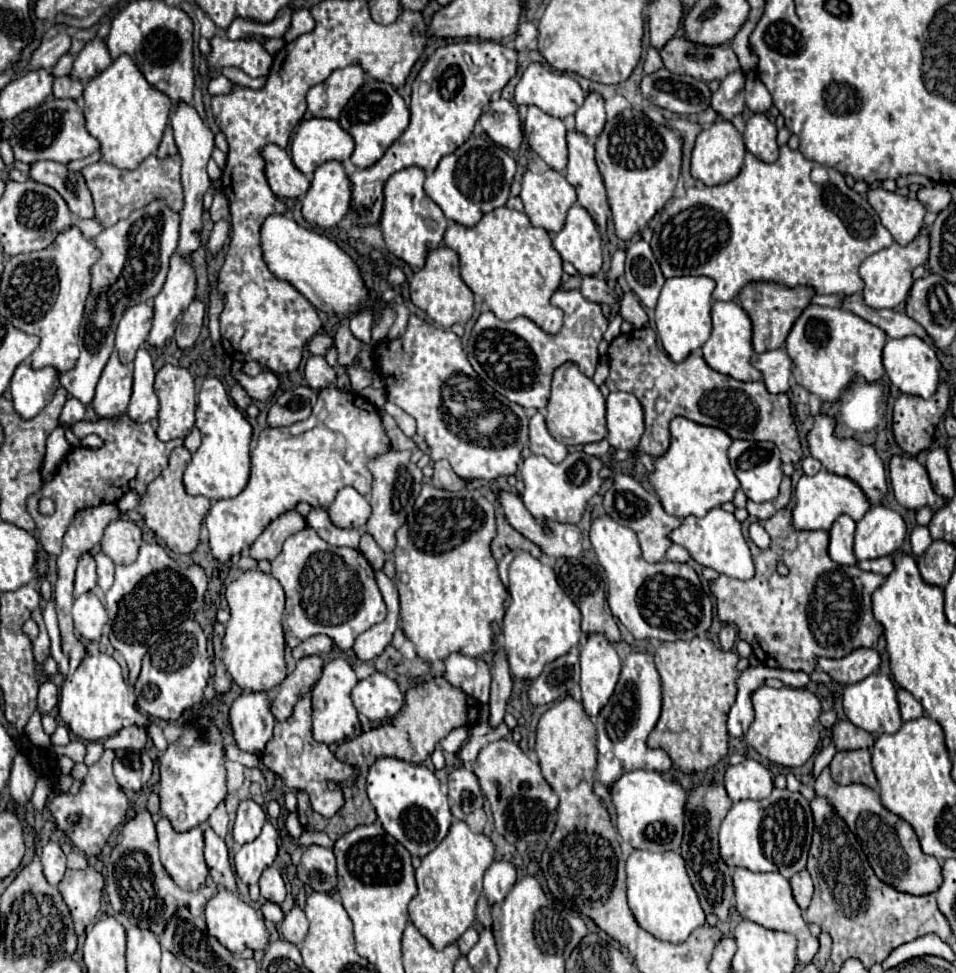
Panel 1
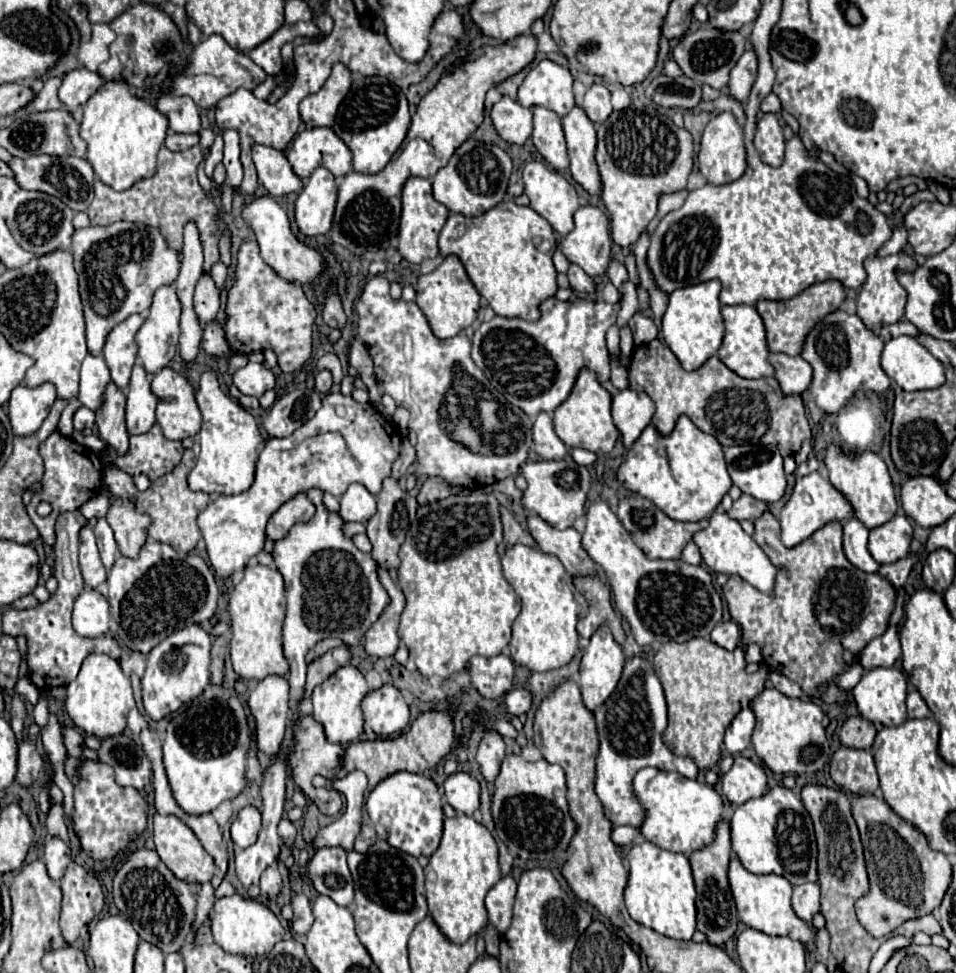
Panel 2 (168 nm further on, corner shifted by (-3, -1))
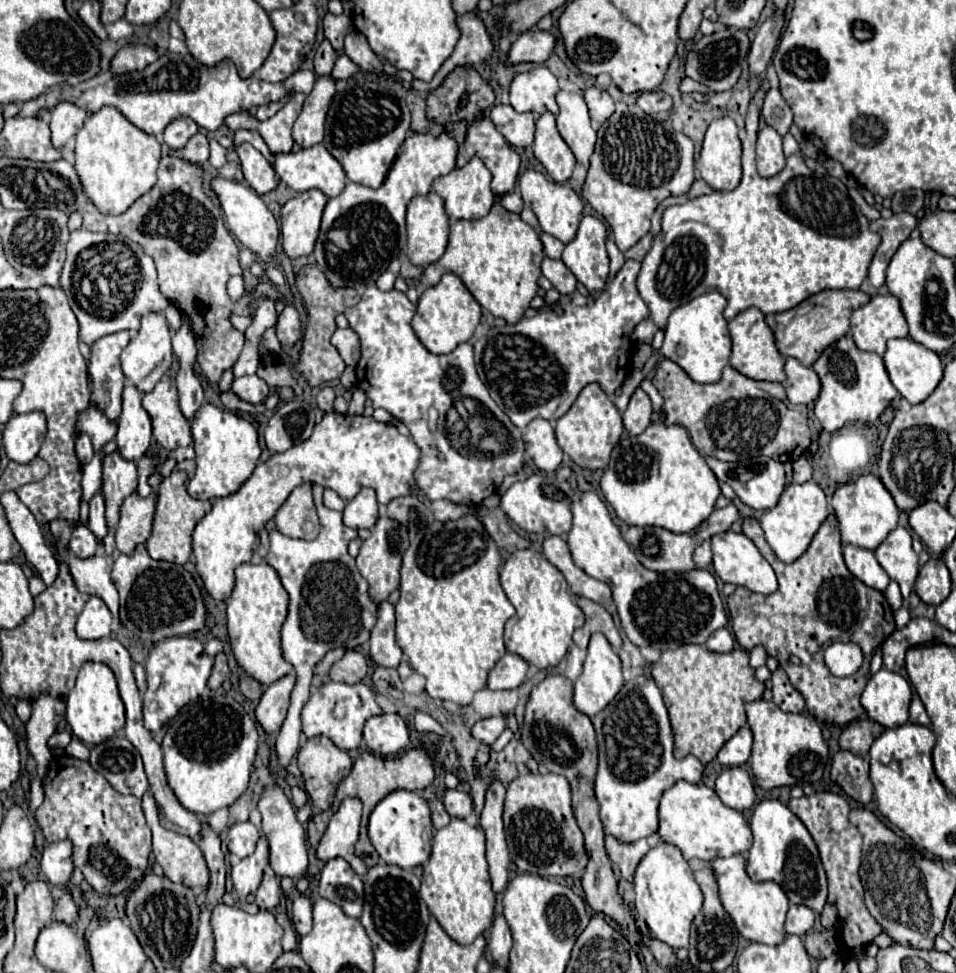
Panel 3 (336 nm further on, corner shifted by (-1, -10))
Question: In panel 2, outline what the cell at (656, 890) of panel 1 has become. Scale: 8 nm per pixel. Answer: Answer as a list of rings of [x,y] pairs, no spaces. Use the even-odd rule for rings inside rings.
[[[636,842],[628,852],[628,864],[630,872],[624,900],[630,916],[668,938],[692,940],[696,932],[696,888],[688,858],[662,850],[650,842]]]

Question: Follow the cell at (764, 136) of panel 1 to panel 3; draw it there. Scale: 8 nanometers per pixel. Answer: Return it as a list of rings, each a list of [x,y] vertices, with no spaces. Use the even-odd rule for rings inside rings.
[[[764,127],[758,133],[756,153],[758,153],[758,173],[762,177],[772,177],[780,173],[786,165],[786,157],[782,153],[782,137],[772,127]]]

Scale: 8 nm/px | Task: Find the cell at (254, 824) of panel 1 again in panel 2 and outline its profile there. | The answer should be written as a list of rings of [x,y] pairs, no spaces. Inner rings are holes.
[[[246,806],[240,810],[238,818],[232,822],[232,840],[240,848],[248,848],[256,842],[256,836],[260,832],[260,810],[254,806]]]

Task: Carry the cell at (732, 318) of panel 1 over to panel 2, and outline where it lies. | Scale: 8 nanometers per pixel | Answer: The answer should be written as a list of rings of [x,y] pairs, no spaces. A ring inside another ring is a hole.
[[[722,306],[722,318],[724,318],[724,340],[718,350],[718,358],[738,376],[742,378],[766,378],[774,376],[774,368],[766,362],[768,358],[768,346],[766,346],[766,332],[760,314],[754,306]]]

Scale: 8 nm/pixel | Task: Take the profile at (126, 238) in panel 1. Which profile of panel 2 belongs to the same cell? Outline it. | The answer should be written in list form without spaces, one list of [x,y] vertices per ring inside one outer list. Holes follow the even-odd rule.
[[[114,222],[104,228],[88,226],[76,230],[72,236],[72,252],[86,316],[86,342],[92,356],[102,354],[102,346],[114,326],[132,314],[148,310],[154,290],[172,284],[180,270],[178,252],[168,246],[164,234],[158,228],[146,228],[132,222]],[[114,274],[118,276],[122,290],[114,290]]]

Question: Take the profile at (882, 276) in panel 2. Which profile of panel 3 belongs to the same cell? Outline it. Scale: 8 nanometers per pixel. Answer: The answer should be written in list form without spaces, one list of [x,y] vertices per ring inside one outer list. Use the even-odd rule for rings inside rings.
[[[874,295],[870,303],[852,313],[850,335],[860,351],[884,355],[888,339],[908,337],[908,325],[904,323],[898,299],[892,295]]]

